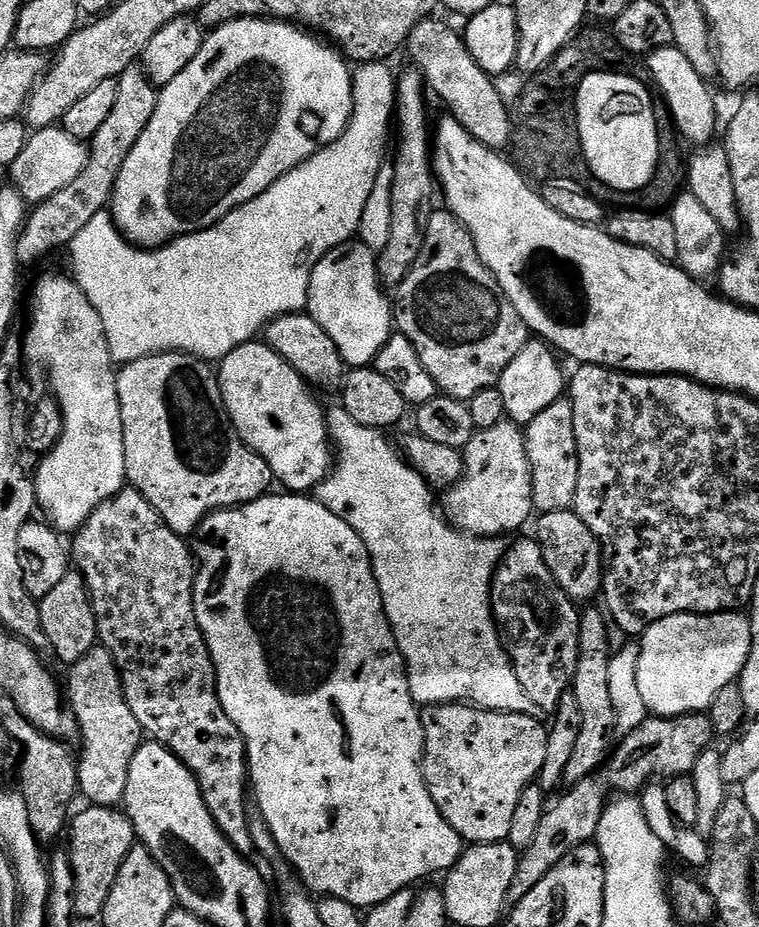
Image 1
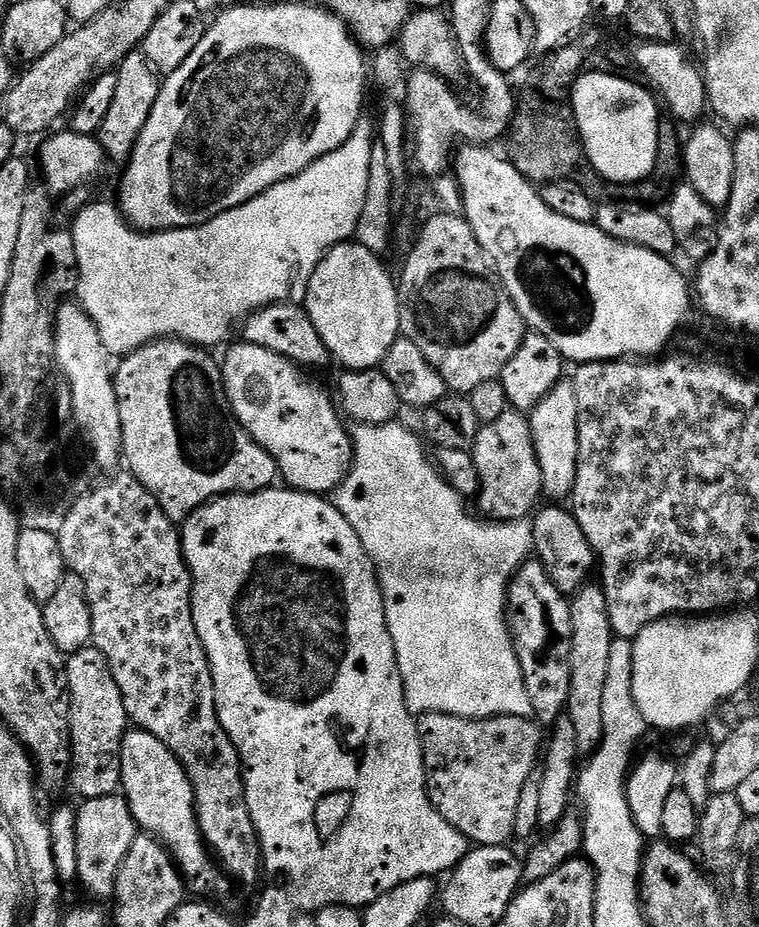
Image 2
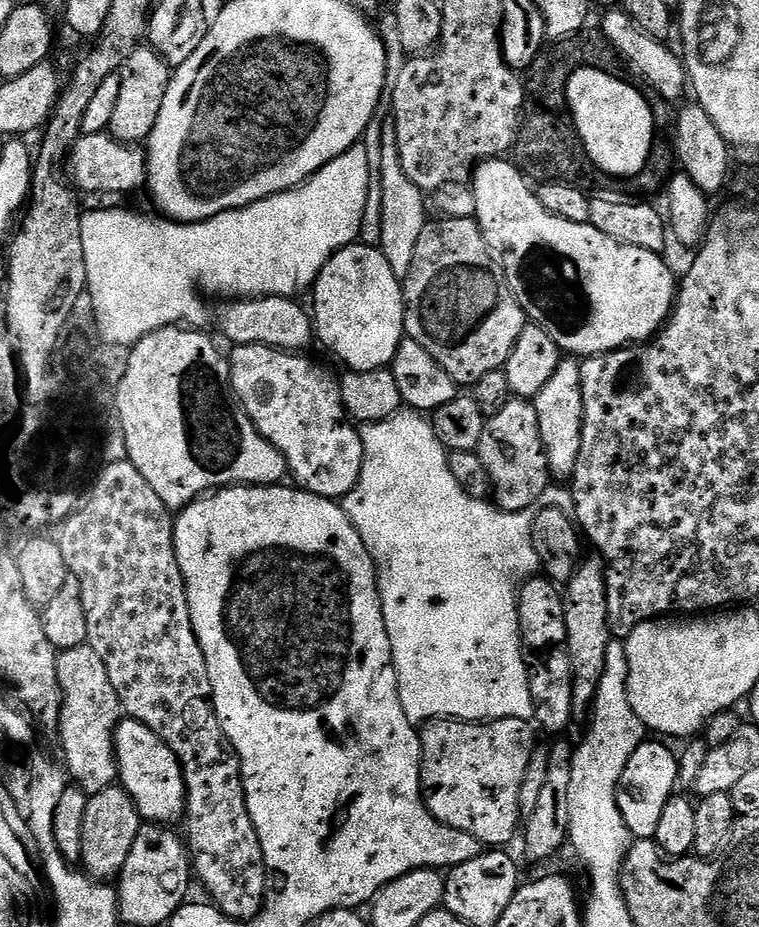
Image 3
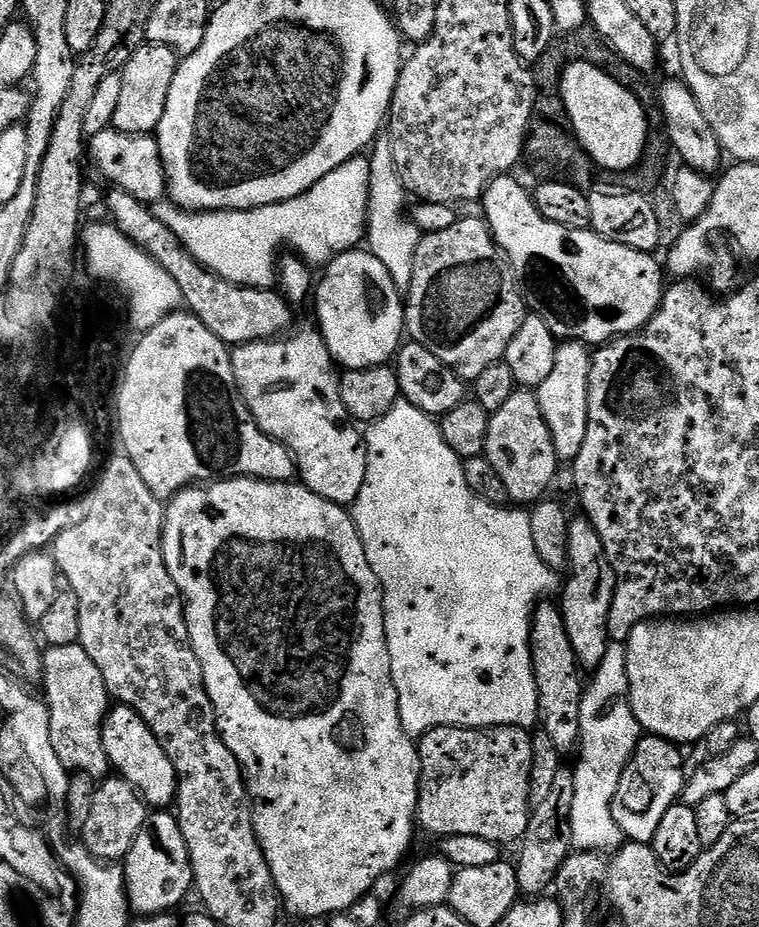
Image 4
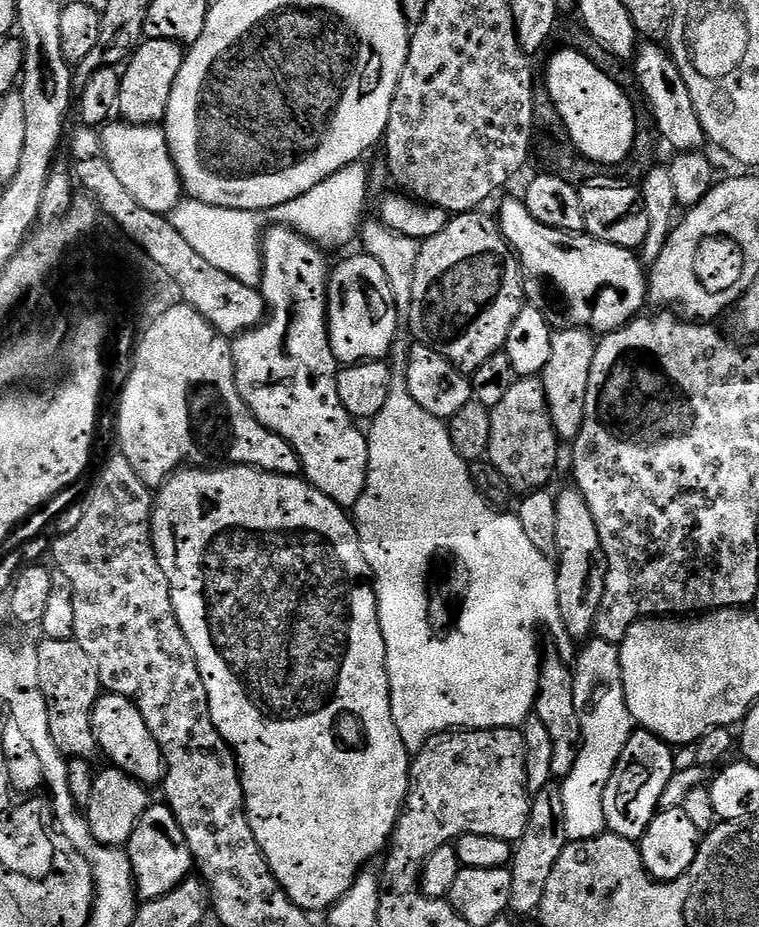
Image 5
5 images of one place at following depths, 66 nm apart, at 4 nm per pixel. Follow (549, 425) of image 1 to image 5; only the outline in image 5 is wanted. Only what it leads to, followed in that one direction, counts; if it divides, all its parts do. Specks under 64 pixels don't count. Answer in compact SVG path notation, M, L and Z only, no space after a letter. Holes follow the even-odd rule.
M562 328L553 331L550 362L546 362L542 379L548 416L561 441L575 442L582 430L582 418L586 418L586 386L590 386L590 366L594 362L596 345L593 333L587 328Z

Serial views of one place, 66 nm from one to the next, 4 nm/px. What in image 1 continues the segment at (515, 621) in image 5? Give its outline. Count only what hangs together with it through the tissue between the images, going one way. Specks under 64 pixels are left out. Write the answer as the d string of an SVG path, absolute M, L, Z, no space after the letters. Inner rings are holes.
M336 406L336 408L332 409L329 407L326 412L326 419L328 421L328 438L338 455L335 457L332 471L328 473L327 478L316 485L314 498L319 504L326 506L326 510L330 510L330 514L338 514L338 518L347 520L349 526L359 534L366 546L368 556L372 560L372 569L382 594L386 618L392 627L396 644L400 648L401 654L404 655L404 667L408 670L412 701L417 706L455 704L459 702L461 704L470 704L477 708L486 708L490 712L531 713L533 706L530 698L526 698L526 694L518 682L518 674L514 674L512 662L508 658L508 653L504 651L504 643L500 640L500 630L496 626L495 618L492 617L492 582L496 578L496 567L499 566L500 559L504 557L506 551L505 541L490 536L470 536L467 532L460 532L457 528L452 527L444 519L441 509L438 507L437 497L436 500L432 497L435 496L434 489L412 469L412 465L398 451L397 445L395 448L384 437L387 435L381 429L367 428L358 422L354 422L354 418L350 418L350 414L346 414L346 410L342 406Z

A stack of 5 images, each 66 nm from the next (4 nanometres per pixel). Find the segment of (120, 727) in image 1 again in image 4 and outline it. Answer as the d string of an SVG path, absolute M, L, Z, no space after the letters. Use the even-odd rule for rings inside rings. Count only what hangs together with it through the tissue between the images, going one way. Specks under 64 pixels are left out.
M79 642L70 646L45 647L43 654L42 699L48 706L50 746L54 746L58 762L62 762L69 773L81 772L91 780L103 781L110 772L106 746L102 746L102 730L110 711L110 697L106 682L102 682L102 670L94 666L94 658L86 654Z

